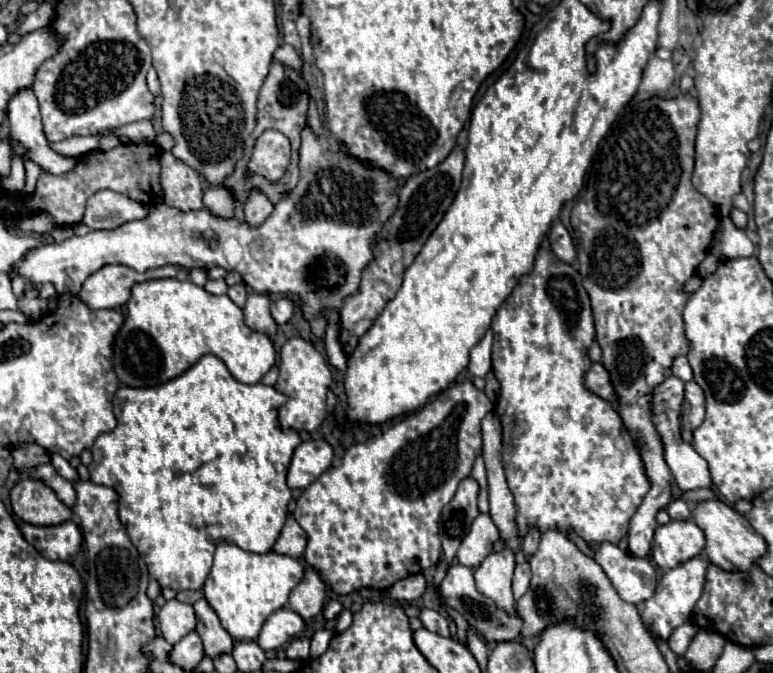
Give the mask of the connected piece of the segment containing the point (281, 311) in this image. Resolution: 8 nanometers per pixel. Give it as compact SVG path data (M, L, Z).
M280 297L280 299L272 301L270 311L272 311L274 321L276 321L278 325L282 325L282 323L286 323L286 321L292 317L292 313L294 313L294 303L292 303L288 297Z

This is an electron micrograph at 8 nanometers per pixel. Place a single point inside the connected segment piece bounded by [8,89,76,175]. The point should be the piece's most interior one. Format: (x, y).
(25, 126)

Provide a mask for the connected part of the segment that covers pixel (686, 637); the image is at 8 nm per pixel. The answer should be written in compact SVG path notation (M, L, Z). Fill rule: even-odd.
M686 621L684 625L680 625L678 629L674 629L674 633L670 635L670 639L668 639L668 643L670 643L670 649L676 653L676 655L682 655L686 649L688 649L688 643L690 643L690 639L696 635L696 625L694 623L690 623L690 621Z

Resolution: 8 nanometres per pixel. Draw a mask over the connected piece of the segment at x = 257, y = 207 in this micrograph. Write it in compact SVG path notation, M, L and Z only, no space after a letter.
M250 189L246 203L244 203L244 219L248 221L248 225L256 227L270 215L272 207L274 205L270 203L270 199L260 189Z

